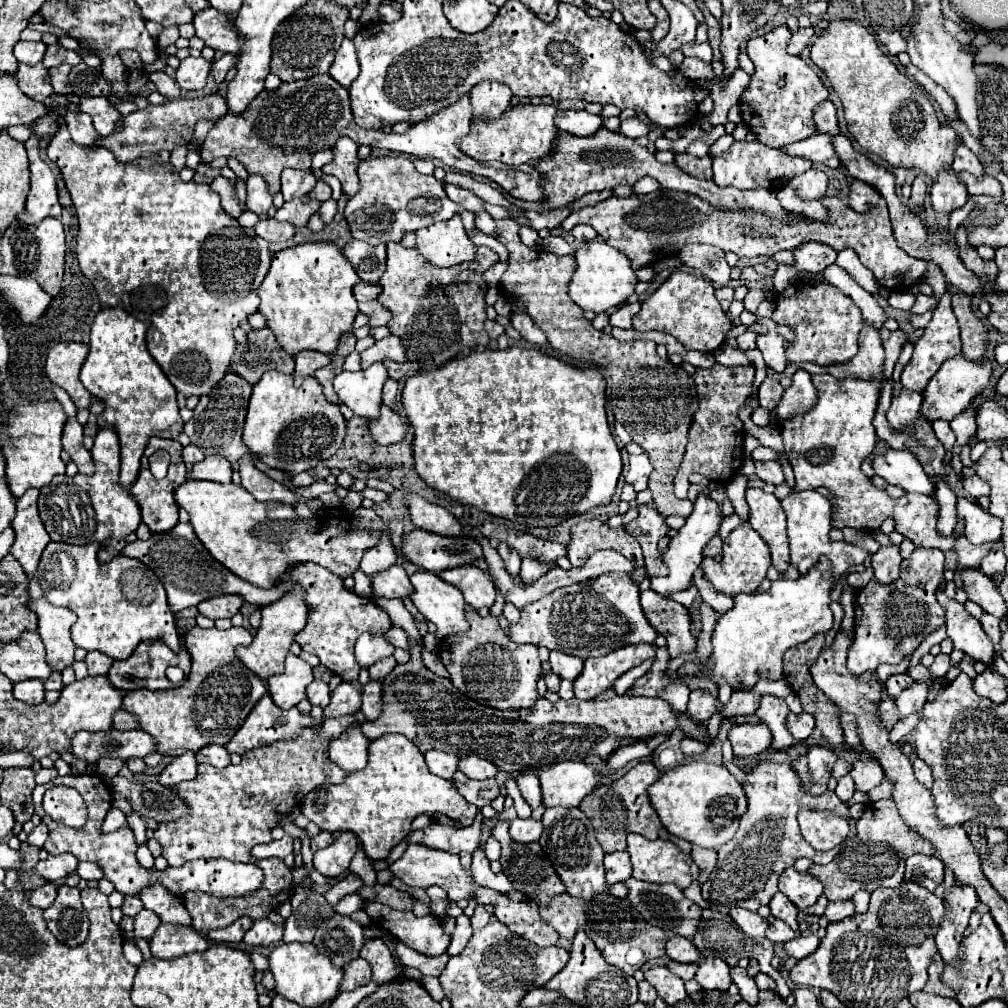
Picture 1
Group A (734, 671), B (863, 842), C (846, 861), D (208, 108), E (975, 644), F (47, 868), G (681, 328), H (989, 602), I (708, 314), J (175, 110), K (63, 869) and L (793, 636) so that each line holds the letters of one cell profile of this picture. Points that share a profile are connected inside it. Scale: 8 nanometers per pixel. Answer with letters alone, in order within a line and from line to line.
A L
B C
D J
E
F K
G I
H

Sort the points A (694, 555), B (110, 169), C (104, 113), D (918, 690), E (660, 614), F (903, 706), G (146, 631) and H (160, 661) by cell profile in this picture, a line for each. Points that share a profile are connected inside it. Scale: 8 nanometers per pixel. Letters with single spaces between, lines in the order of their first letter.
A
B
C
D F
E
G
H

